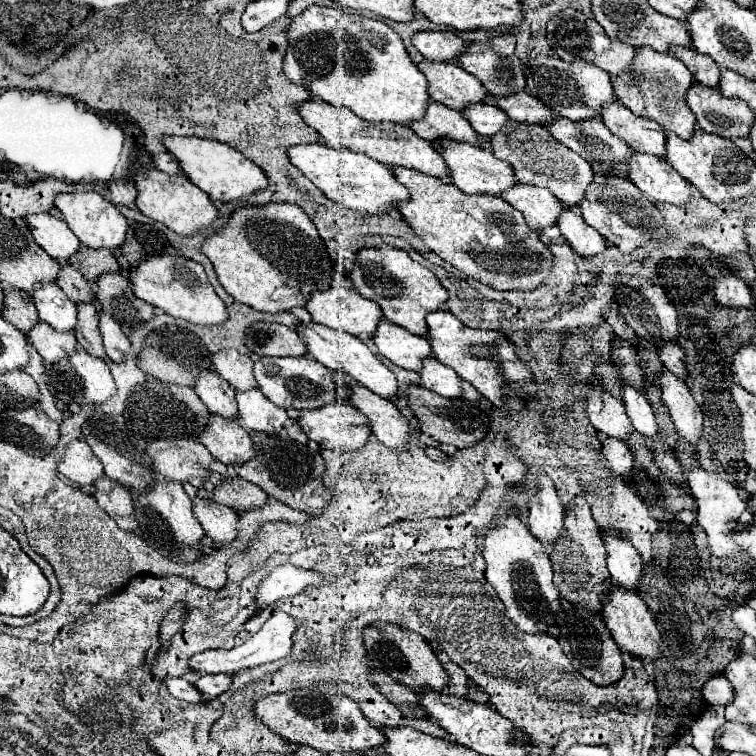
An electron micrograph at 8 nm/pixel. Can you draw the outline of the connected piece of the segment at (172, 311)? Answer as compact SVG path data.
M148 255L130 269L128 281L138 299L162 309L172 317L180 317L196 325L218 325L228 317L222 299L208 283L204 267L182 255Z

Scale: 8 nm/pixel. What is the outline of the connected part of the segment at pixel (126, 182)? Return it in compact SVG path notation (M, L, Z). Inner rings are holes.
M128 177L110 183L108 191L110 191L110 201L116 203L118 207L122 207L122 205L134 205L136 189L134 189L134 185L132 185L132 181Z

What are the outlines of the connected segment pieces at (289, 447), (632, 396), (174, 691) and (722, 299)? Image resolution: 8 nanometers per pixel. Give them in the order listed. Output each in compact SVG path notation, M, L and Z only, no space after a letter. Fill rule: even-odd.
M252 433L252 441L256 447L256 455L242 463L234 465L234 473L254 485L258 485L262 491L268 493L268 497L274 497L292 509L306 511L304 497L306 493L324 493L320 475L322 475L322 457L318 453L312 453L306 445L296 443L292 439L282 439L280 435L270 435L270 433Z
M622 381L622 403L626 407L626 415L630 417L634 429L644 437L652 439L658 433L658 425L654 413L646 401L646 397L636 391L628 381Z
M166 677L162 681L168 689L168 693L180 701L188 701L188 703L202 703L200 693L196 693L196 689L192 689L192 685L188 685L186 679L182 677Z
M732 273L712 277L710 285L714 289L716 301L720 305L724 305L724 307L732 307L732 309L746 307L746 309L750 309L754 305L748 285L742 279L738 279L736 275L732 275Z

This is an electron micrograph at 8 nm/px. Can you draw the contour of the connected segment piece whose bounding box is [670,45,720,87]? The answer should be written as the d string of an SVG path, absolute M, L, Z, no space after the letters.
M672 45L670 53L680 59L692 73L694 81L700 81L704 85L712 85L718 87L718 77L720 77L720 69L718 65L712 61L712 57L698 53L694 47L680 47L680 45Z

